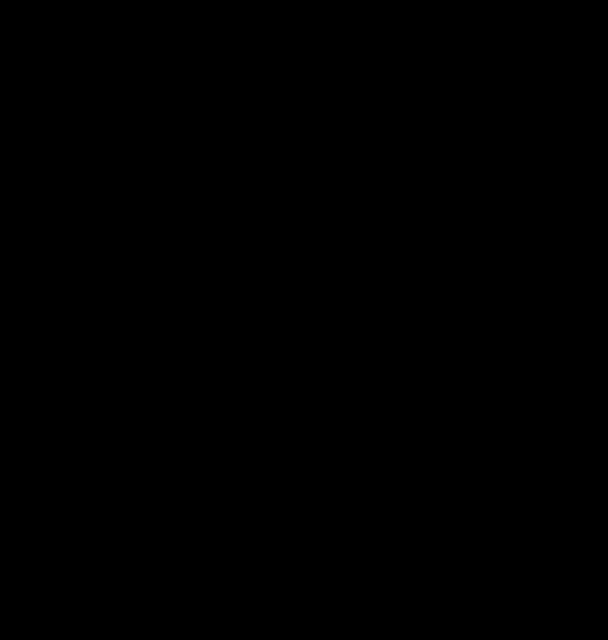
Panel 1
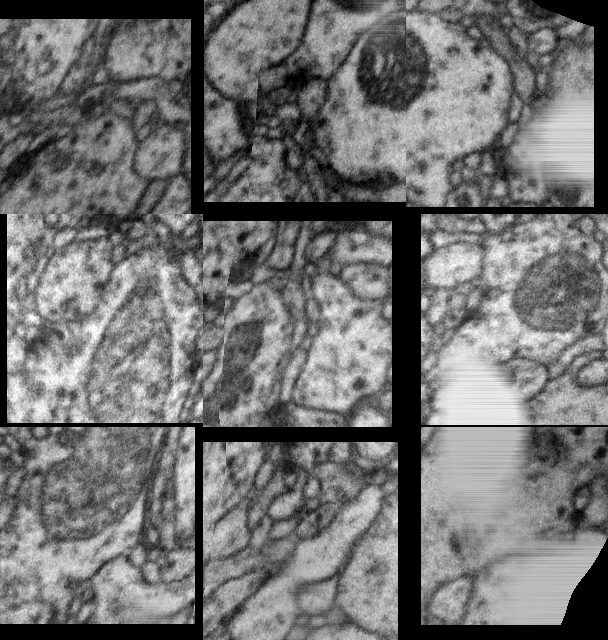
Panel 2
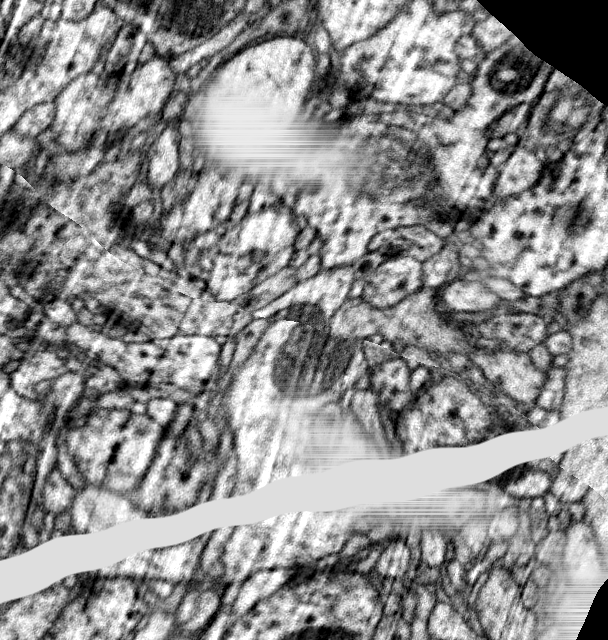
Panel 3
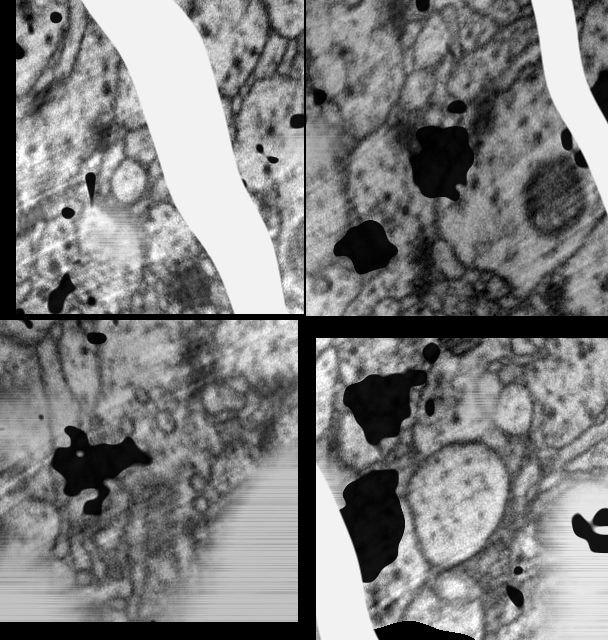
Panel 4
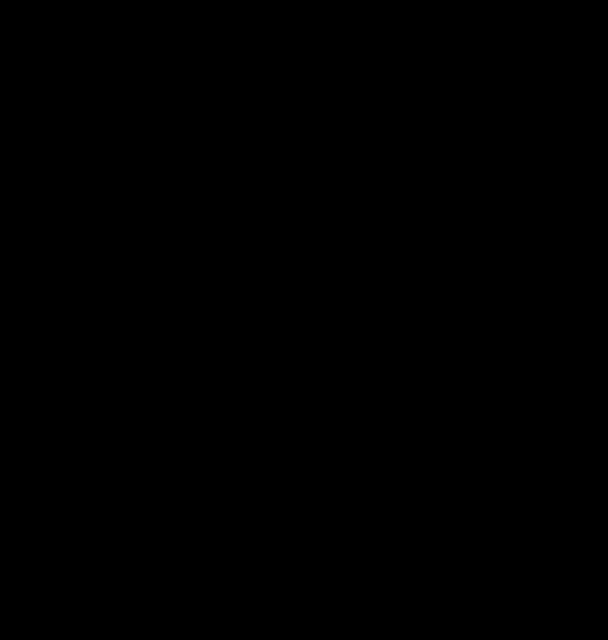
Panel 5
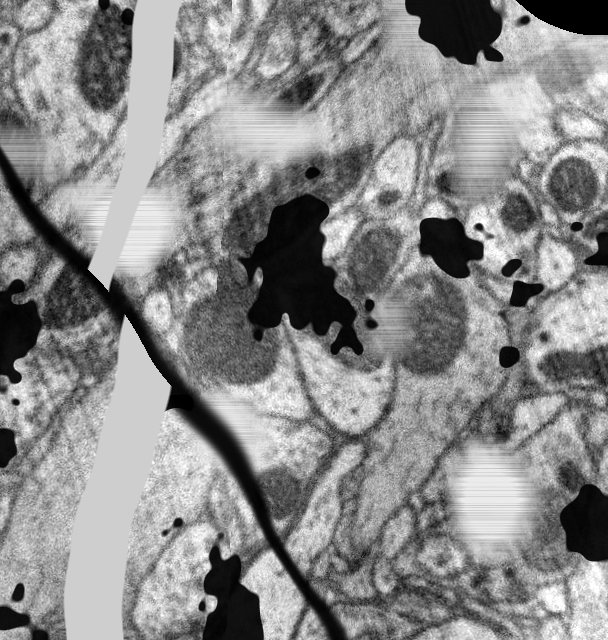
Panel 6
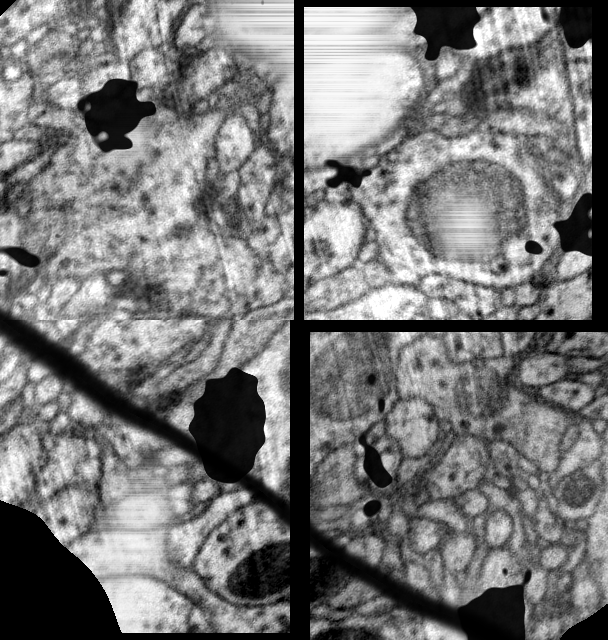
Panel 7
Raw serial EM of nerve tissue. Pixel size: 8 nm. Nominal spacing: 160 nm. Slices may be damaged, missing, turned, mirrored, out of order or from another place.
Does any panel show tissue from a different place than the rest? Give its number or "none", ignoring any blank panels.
6

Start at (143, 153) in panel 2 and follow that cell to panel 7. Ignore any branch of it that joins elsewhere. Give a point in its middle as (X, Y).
(236, 140)

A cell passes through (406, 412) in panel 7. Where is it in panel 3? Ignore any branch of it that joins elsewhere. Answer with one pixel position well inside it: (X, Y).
(389, 381)

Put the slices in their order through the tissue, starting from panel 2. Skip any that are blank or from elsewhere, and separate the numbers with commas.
2, 4, 3, 7

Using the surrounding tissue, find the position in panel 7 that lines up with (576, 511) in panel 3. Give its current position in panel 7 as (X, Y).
(575, 524)

